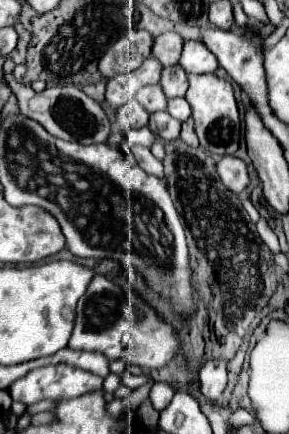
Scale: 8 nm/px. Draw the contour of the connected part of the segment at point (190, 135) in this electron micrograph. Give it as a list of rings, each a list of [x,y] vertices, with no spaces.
[[[191,118],[181,124],[181,140],[185,140],[185,144],[191,144],[193,148],[199,146],[199,140],[197,140],[197,134],[193,130],[193,120]]]

